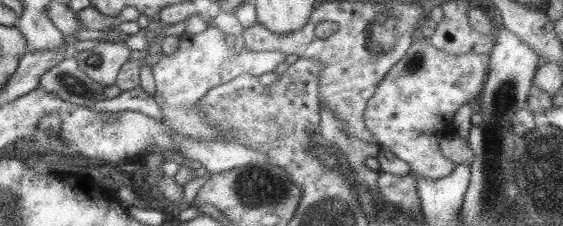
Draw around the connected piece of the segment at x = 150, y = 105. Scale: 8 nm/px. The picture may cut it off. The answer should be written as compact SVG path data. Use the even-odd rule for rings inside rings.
M139 86L134 87L134 89L126 90L120 93L120 95L116 95L115 93L111 96L110 99L106 99L104 101L98 101L93 103L92 105L80 105L80 106L88 106L92 108L95 112L104 112L107 114L117 113L119 111L135 111L138 113L142 113L142 115L146 115L146 117L151 117L155 120L163 119L161 115L160 108L156 101L154 101L153 96L149 96L142 90Z

